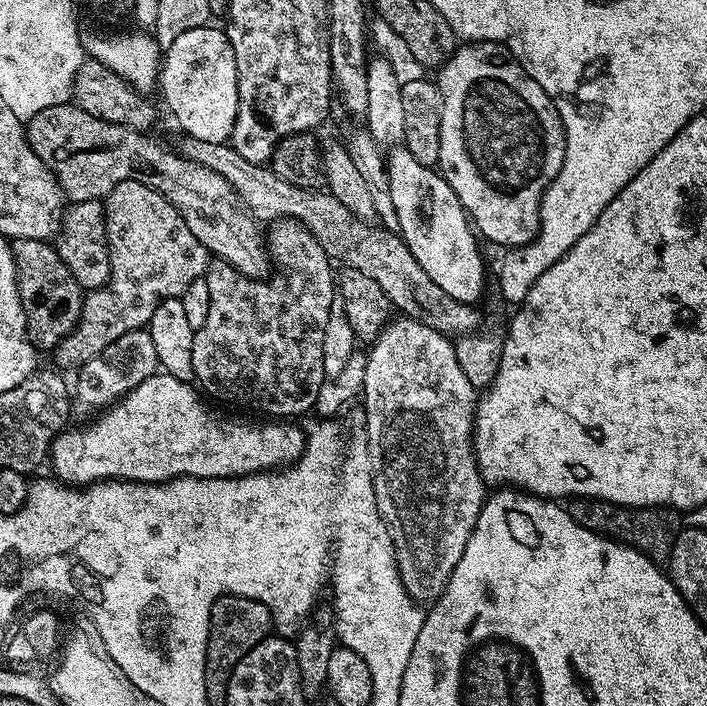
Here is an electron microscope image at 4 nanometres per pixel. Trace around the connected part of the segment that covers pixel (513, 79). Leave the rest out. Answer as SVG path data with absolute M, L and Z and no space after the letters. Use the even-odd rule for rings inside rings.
M477 40L475 42L464 42L456 49L456 53L447 60L438 70L438 83L440 86L440 97L442 98L442 118L440 119L440 158L438 171L444 180L458 194L468 219L474 225L475 231L481 237L484 236L492 244L501 244L501 249L515 250L523 248L535 238L536 230L540 227L540 200L544 197L544 191L552 185L552 179L562 170L562 162L566 154L566 138L562 118L554 106L552 99L526 74L523 66L516 63L516 59L508 53L503 44L496 44L492 40Z

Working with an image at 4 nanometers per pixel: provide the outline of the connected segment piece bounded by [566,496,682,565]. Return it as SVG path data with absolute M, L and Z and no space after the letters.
M577 496L569 499L566 507L570 518L574 518L574 522L578 522L578 526L586 526L586 530L590 530L594 534L638 550L658 565L663 565L670 558L670 550L674 550L676 536L682 527L681 513L671 508L659 506L655 508L631 508L589 496Z

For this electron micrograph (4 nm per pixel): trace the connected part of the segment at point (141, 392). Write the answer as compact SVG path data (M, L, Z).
M157 371L88 422L93 424L61 431L50 451L55 479L69 486L87 486L106 480L162 484L180 476L249 476L295 464L304 453L303 427L295 428L292 422L264 425L231 420L208 412L199 395L189 381Z

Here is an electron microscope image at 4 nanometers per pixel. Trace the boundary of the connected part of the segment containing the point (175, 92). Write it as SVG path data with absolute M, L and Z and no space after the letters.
M213 26L186 30L186 34L178 34L174 42L166 46L160 66L158 92L164 95L168 108L174 119L180 123L180 132L185 136L193 136L202 142L225 143L234 130L234 118L238 114L238 70L234 62L234 50L228 41L227 31L220 32Z

